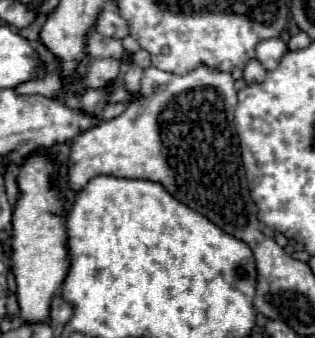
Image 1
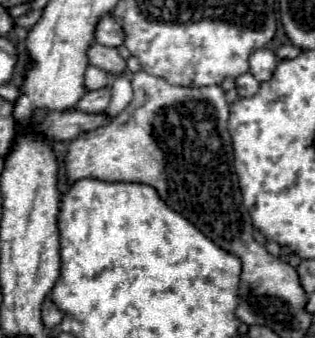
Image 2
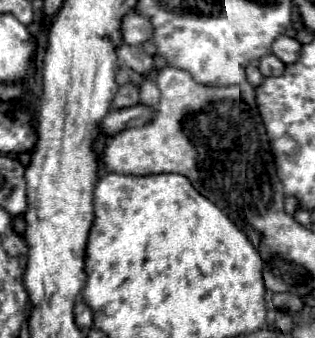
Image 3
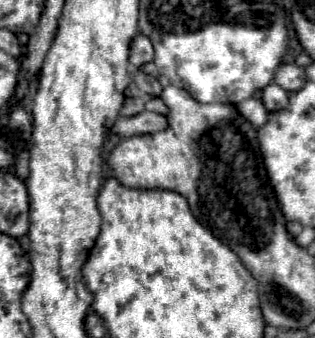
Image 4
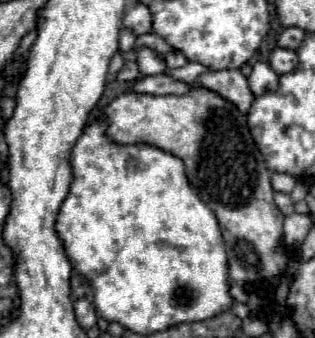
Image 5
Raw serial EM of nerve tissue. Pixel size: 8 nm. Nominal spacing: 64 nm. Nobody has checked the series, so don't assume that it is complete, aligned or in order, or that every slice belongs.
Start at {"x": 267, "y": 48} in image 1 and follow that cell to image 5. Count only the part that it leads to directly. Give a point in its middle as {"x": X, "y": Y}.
{"x": 282, "y": 61}

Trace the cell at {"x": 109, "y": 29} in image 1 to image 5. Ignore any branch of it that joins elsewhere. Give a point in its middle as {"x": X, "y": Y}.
{"x": 139, "y": 21}

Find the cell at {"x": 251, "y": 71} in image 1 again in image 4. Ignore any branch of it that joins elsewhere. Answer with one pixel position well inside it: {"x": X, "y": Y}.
{"x": 275, "y": 99}

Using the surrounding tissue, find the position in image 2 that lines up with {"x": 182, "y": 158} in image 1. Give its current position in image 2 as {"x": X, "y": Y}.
{"x": 172, "y": 164}

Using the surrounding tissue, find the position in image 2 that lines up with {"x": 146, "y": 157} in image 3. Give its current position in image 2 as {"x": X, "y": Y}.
{"x": 117, "y": 160}

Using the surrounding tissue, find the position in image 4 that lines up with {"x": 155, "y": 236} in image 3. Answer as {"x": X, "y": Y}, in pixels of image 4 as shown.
{"x": 153, "y": 255}

